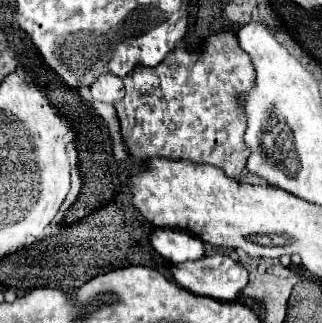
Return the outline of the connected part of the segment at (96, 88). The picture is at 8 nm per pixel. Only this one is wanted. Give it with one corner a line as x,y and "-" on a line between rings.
104,74
90,86
90,92
92,92
92,98
98,102
116,104
120,98
124,98
124,84
122,84
122,78

